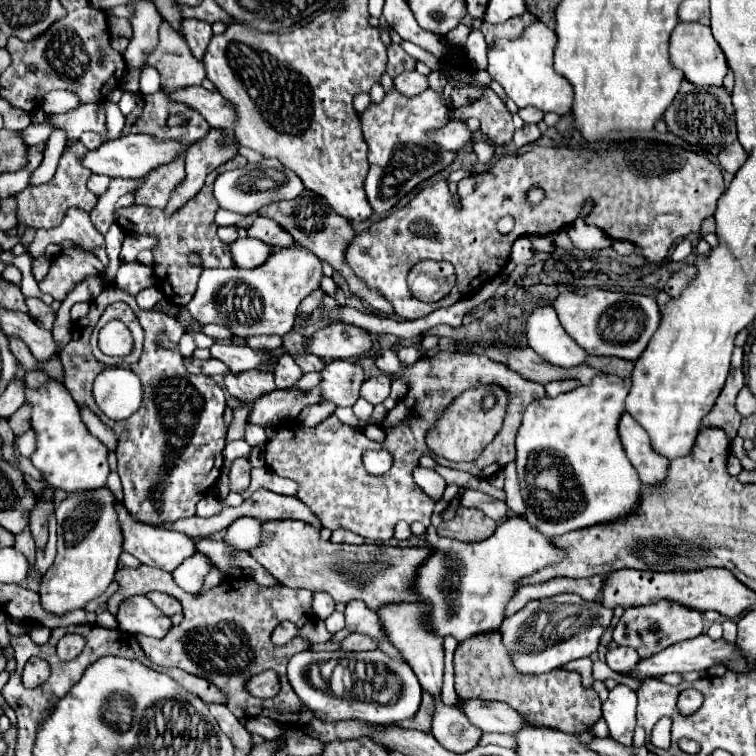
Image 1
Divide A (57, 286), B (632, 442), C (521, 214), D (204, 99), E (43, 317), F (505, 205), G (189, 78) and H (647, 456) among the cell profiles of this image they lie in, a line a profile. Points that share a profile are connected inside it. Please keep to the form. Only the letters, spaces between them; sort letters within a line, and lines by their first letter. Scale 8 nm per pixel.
A
B H
C F
D
E
G

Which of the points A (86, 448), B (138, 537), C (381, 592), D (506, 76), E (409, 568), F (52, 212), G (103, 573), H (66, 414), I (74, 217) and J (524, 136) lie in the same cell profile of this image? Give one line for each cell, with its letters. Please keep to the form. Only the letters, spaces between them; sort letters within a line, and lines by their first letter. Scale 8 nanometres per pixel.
A H
B
C E
D
F
G
I
J

